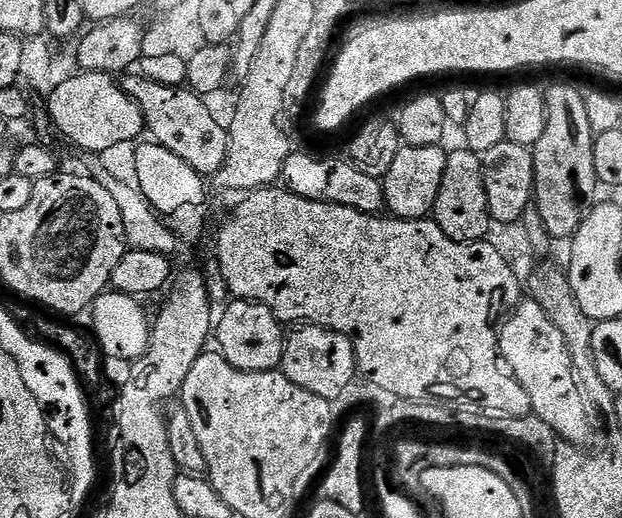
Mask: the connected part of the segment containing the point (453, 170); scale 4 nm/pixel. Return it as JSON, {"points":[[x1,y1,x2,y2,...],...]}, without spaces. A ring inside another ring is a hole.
{"points":[[451,150,445,164,445,176,441,180,441,192,437,192,433,220,455,242,481,242,493,229,489,204,485,196,483,168,485,162,472,150]]}

